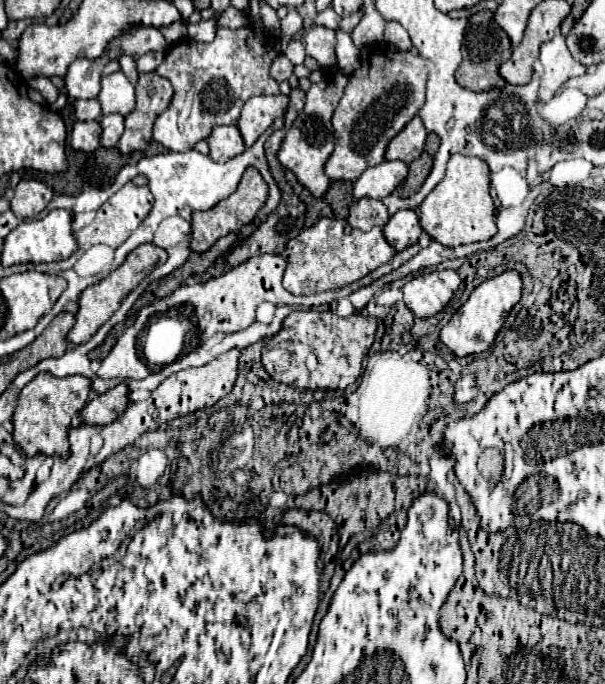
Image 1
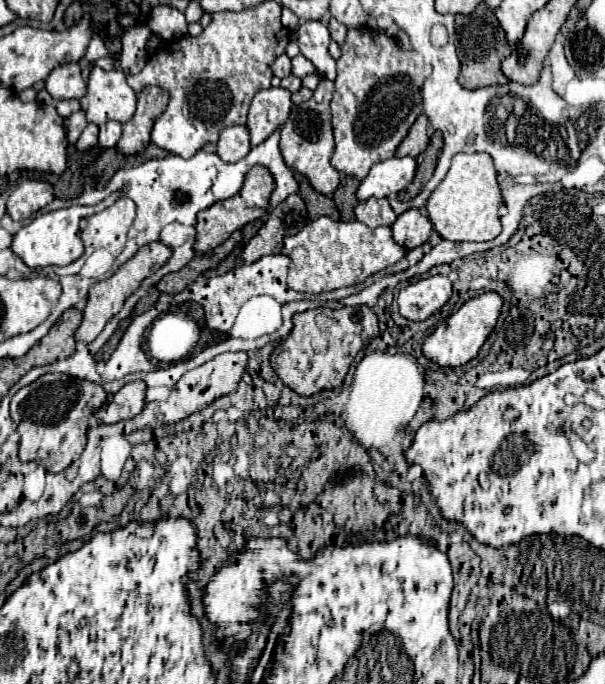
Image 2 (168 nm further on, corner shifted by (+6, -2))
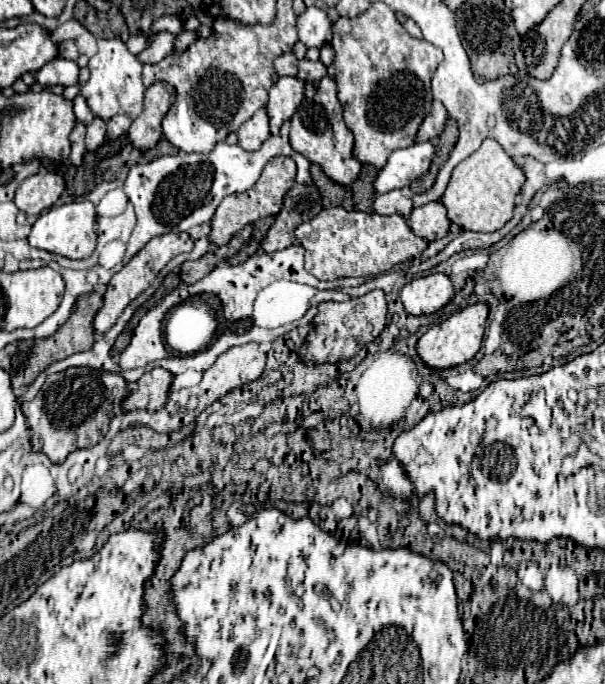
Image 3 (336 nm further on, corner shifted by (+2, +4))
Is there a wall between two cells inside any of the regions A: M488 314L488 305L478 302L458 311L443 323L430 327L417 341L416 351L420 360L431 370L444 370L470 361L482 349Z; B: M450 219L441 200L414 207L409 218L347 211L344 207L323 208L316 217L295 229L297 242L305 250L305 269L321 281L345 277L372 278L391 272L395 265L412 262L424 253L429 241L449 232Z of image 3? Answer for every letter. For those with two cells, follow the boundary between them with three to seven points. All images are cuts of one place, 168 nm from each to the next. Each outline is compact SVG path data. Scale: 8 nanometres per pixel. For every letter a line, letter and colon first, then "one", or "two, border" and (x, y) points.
A: one
B: two, border (407, 218), (407, 224), (413, 231), (428, 242)

